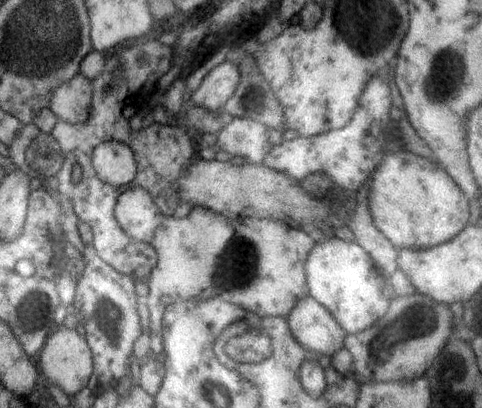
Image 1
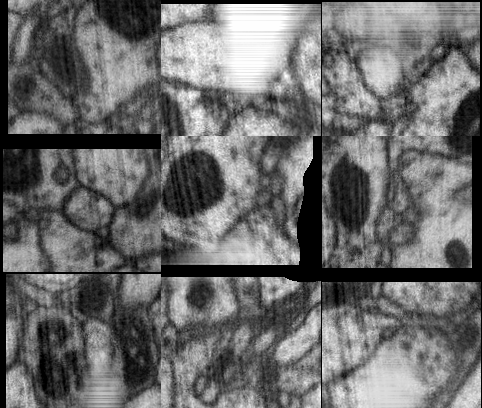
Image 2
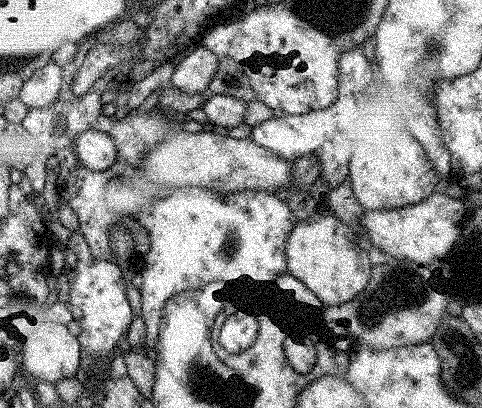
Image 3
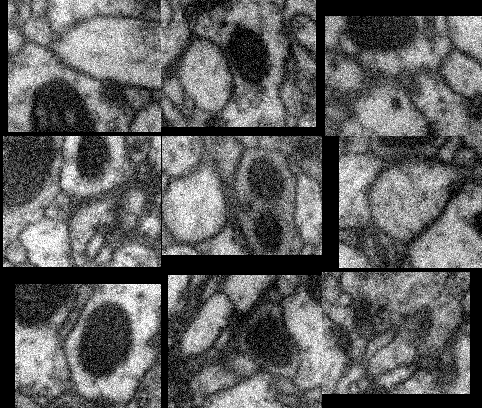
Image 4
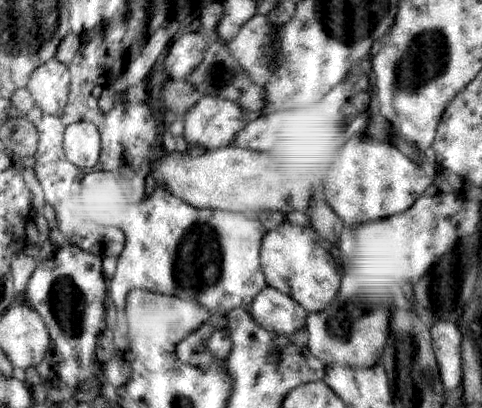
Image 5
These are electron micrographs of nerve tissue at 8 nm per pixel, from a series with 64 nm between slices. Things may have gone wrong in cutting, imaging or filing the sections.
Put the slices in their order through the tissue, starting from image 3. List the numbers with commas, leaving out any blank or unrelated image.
3, 1, 5, 2, 4

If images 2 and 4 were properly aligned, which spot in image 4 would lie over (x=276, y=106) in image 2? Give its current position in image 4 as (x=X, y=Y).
(x=344, y=234)

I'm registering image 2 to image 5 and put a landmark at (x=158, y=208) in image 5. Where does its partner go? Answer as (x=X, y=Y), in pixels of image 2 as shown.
(x=443, y=81)

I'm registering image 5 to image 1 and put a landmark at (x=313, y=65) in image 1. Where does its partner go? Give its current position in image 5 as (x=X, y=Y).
(x=282, y=52)

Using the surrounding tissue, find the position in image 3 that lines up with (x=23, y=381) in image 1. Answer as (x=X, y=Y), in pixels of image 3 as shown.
(x=6, y=366)

